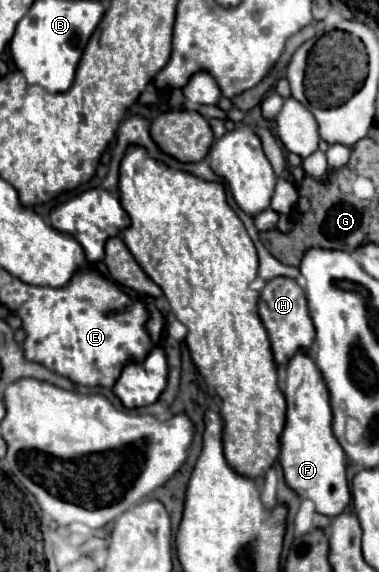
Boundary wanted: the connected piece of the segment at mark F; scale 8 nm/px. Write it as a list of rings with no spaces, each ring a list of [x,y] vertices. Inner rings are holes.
[[[297,352],[289,360],[285,384],[287,414],[285,428],[279,438],[279,462],[283,466],[285,480],[301,498],[313,500],[317,512],[325,516],[337,516],[347,508],[351,492],[345,476],[345,452],[333,434],[333,412],[327,384],[315,360],[307,352]]]

